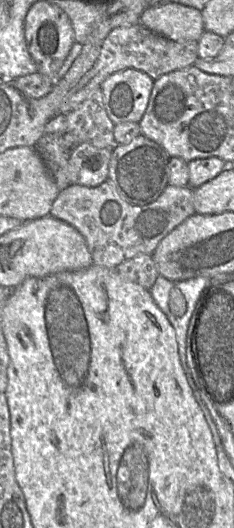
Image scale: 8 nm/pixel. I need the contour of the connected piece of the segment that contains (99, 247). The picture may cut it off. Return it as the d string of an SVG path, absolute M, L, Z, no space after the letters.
M109 179L95 187L73 184L59 191L50 215L73 226L83 235L94 264L114 269L135 256L152 255L167 234L196 213L193 189L190 186L168 185L156 200L139 206L124 200Z

